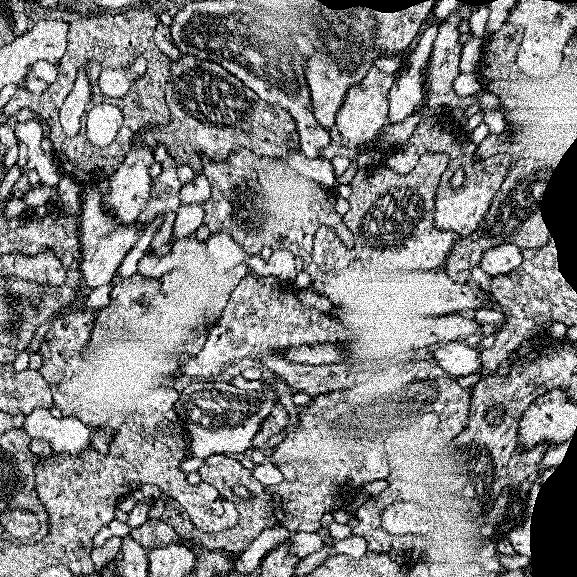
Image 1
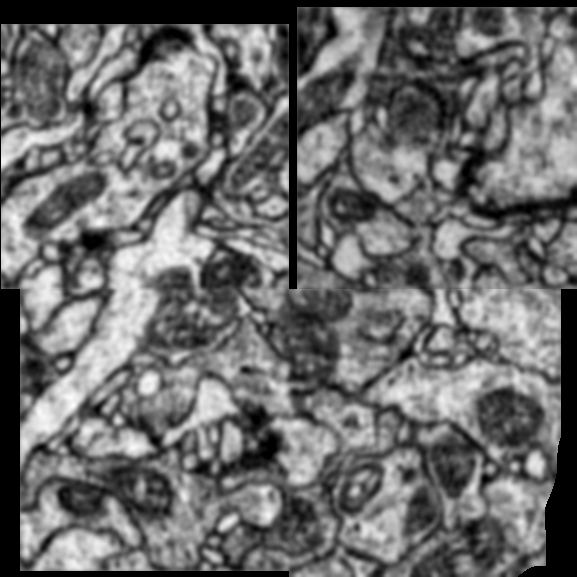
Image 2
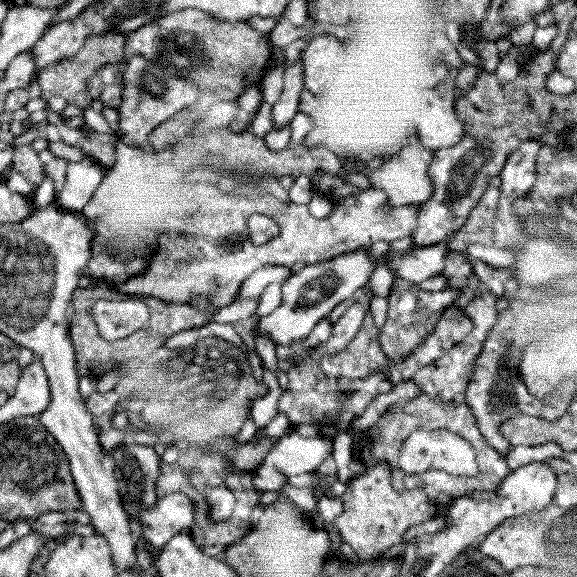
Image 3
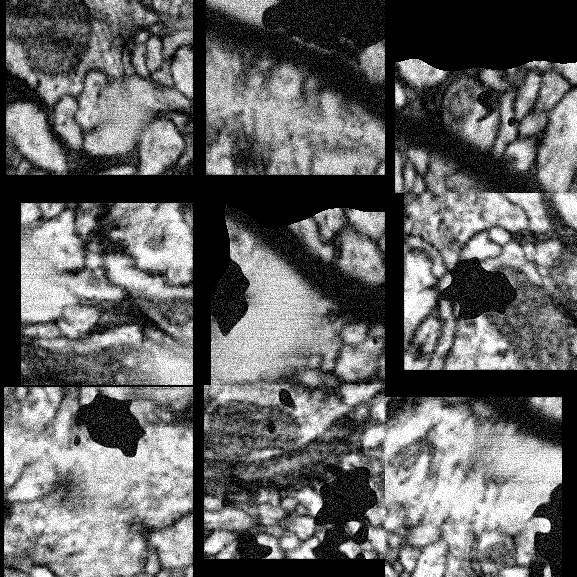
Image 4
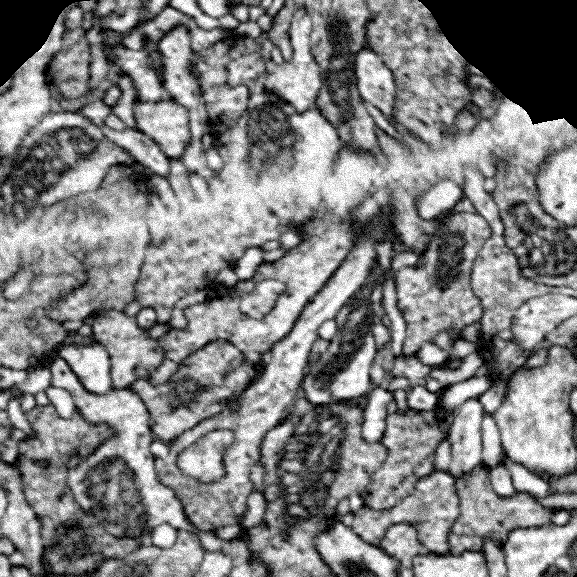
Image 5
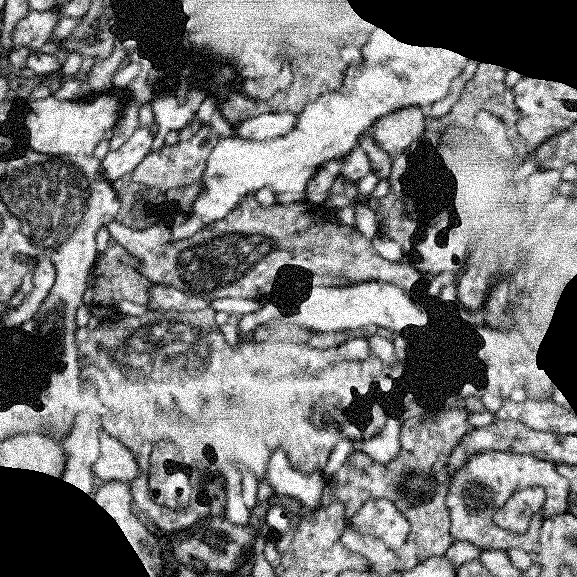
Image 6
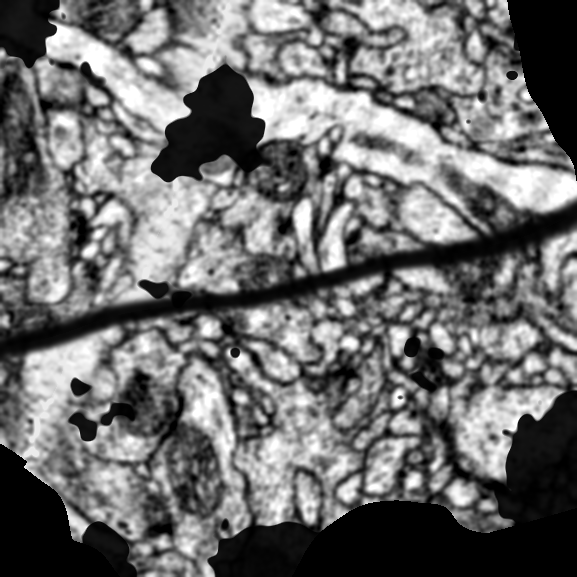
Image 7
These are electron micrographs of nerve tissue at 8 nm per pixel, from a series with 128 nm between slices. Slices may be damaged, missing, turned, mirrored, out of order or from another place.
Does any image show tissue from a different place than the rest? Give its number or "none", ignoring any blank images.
4

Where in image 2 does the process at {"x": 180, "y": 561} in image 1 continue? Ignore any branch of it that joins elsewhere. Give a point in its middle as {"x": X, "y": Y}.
{"x": 60, "y": 504}

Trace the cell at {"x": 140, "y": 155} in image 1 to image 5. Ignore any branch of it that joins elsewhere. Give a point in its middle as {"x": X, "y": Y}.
{"x": 91, "y": 363}

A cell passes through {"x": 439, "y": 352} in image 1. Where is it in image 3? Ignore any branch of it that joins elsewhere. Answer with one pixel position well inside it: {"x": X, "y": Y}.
{"x": 418, "y": 265}

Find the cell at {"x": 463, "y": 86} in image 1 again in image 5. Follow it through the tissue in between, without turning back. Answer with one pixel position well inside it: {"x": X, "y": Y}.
{"x": 214, "y": 4}

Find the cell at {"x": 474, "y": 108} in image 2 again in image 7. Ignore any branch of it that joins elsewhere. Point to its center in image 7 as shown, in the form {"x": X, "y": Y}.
{"x": 497, "y": 343}

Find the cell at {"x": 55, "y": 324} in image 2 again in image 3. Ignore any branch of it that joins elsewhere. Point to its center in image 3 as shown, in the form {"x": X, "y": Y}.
{"x": 205, "y": 252}

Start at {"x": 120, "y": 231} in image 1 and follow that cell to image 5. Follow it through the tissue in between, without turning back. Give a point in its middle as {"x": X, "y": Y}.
{"x": 118, "y": 482}

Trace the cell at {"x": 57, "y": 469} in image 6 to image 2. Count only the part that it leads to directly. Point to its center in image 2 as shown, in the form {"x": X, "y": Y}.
{"x": 74, "y": 565}

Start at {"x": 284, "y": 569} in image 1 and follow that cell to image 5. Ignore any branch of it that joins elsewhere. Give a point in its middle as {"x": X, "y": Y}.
{"x": 501, "y": 481}

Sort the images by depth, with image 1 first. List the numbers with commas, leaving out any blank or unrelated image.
1, 5, 3, 6, 7, 2

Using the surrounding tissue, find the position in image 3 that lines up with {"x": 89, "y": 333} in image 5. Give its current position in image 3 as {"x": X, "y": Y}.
{"x": 114, "y": 137}

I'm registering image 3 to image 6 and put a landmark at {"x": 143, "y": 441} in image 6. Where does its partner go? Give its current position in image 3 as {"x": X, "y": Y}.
{"x": 174, "y": 488}

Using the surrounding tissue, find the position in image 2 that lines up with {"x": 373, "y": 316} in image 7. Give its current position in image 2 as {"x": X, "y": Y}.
{"x": 445, "y": 235}

